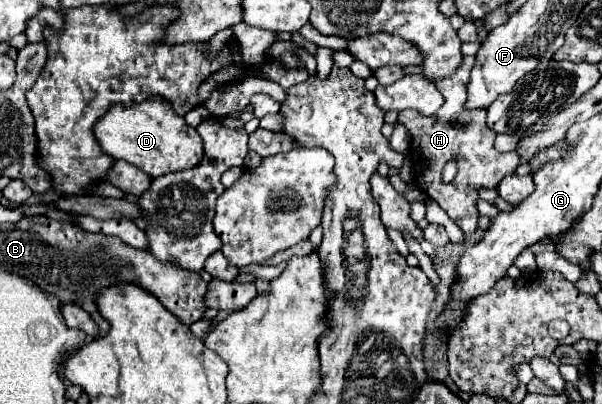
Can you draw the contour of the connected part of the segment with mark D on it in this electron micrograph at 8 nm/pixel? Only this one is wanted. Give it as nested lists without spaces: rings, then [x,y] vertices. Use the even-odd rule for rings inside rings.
[[[149,97],[133,107],[125,107],[121,103],[111,105],[107,115],[95,123],[93,133],[103,153],[113,159],[127,161],[151,177],[191,169],[203,157],[203,143],[199,133],[171,109],[171,103],[161,97]]]

